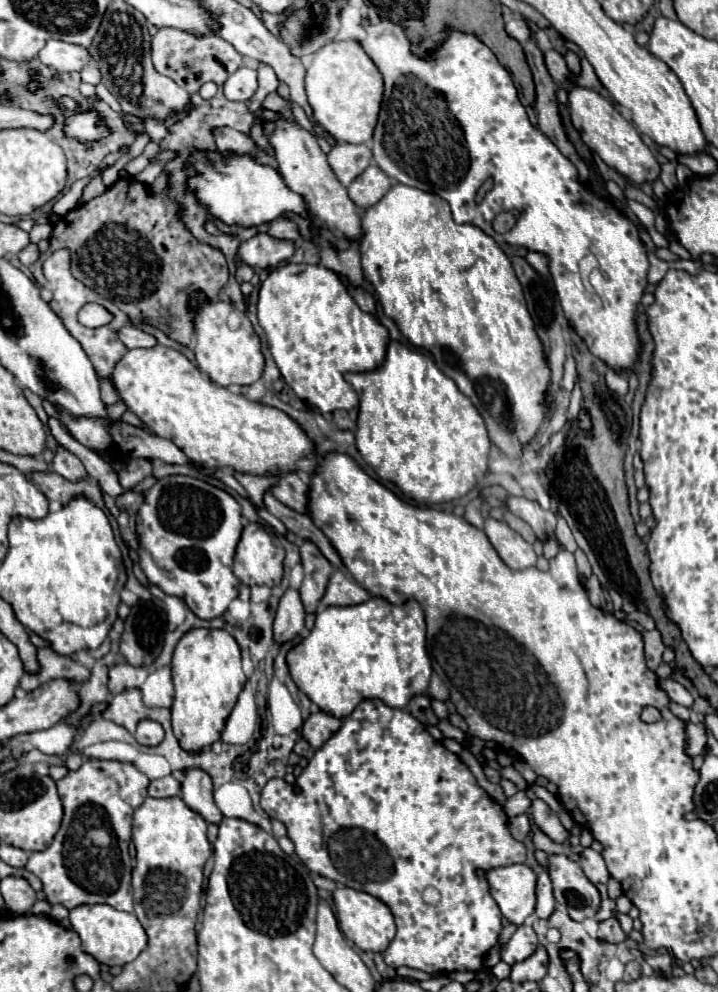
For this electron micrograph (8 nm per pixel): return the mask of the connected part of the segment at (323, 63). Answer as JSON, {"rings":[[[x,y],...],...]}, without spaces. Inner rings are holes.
{"rings":[[[333,41],[321,47],[307,69],[305,93],[317,123],[339,143],[371,141],[383,97],[383,79],[357,41]]]}

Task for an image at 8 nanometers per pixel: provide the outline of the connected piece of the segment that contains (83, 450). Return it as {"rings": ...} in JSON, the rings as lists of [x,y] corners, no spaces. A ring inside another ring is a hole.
{"rings":[[[49,419],[49,427],[51,427],[51,433],[53,433],[53,437],[57,439],[57,443],[63,445],[65,449],[69,449],[73,455],[77,455],[77,457],[81,459],[81,463],[83,463],[85,469],[87,469],[87,475],[89,475],[93,481],[97,481],[99,487],[101,487],[107,495],[111,495],[113,499],[117,499],[119,495],[127,493],[127,489],[121,487],[117,473],[113,471],[113,467],[111,467],[105,459],[101,459],[95,451],[91,451],[91,449],[87,449],[85,445],[81,445],[79,441],[75,441],[67,431],[61,429],[61,425],[59,425],[57,419]]]}

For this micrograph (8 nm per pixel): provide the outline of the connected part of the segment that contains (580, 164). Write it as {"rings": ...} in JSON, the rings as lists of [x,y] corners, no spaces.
{"rings":[[[531,39],[527,45],[523,45],[525,55],[527,55],[527,63],[533,71],[533,81],[535,81],[535,111],[537,111],[537,127],[559,147],[559,151],[571,159],[571,163],[579,169],[579,177],[581,181],[587,181],[589,177],[589,169],[585,165],[585,161],[577,155],[575,147],[569,143],[561,119],[559,119],[559,109],[557,109],[557,99],[555,99],[555,91],[557,85],[551,81],[545,61],[543,61],[543,53],[537,49],[535,41]]]}

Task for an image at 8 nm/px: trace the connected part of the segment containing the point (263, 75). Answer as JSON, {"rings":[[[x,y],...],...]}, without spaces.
{"rings":[[[259,63],[257,73],[259,73],[259,89],[257,89],[257,93],[251,97],[251,103],[249,103],[249,109],[251,109],[251,111],[257,111],[259,105],[263,103],[263,99],[265,99],[269,93],[273,93],[273,91],[277,89],[277,85],[279,85],[279,79],[277,79],[275,71],[273,71],[269,65]]]}

